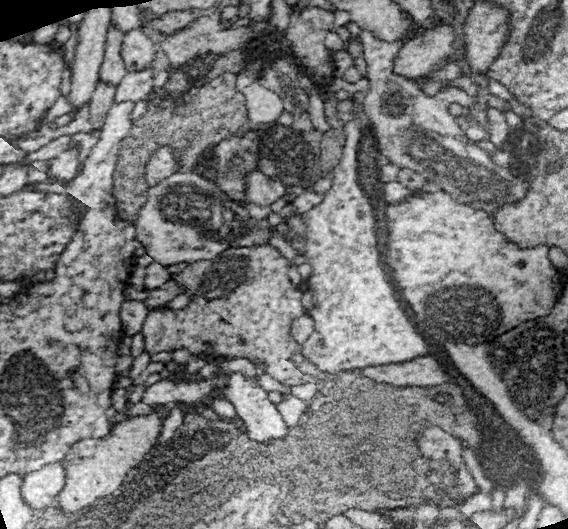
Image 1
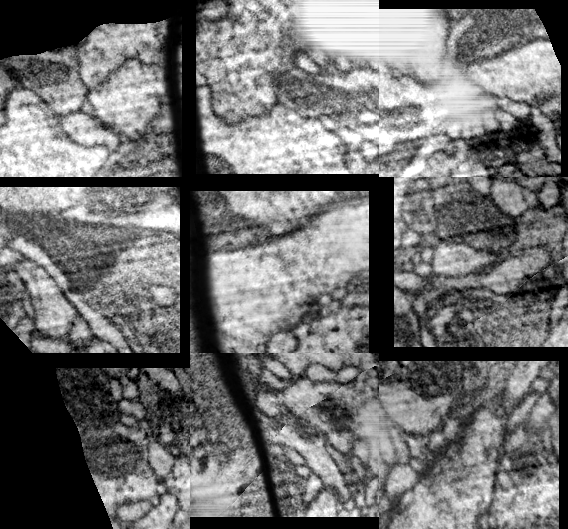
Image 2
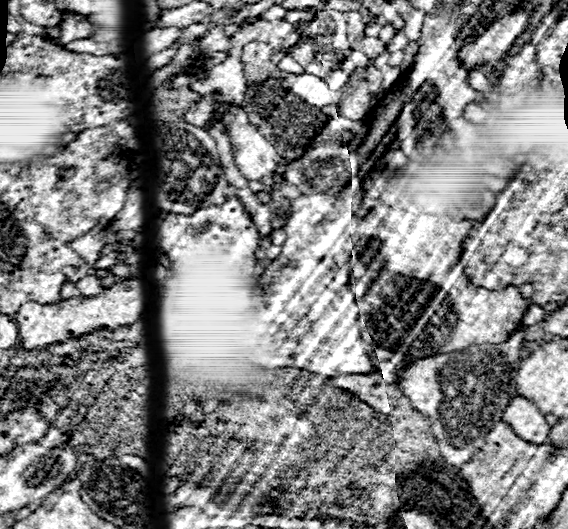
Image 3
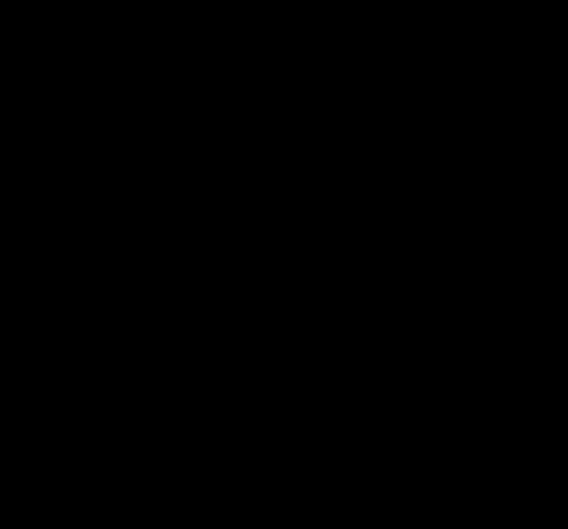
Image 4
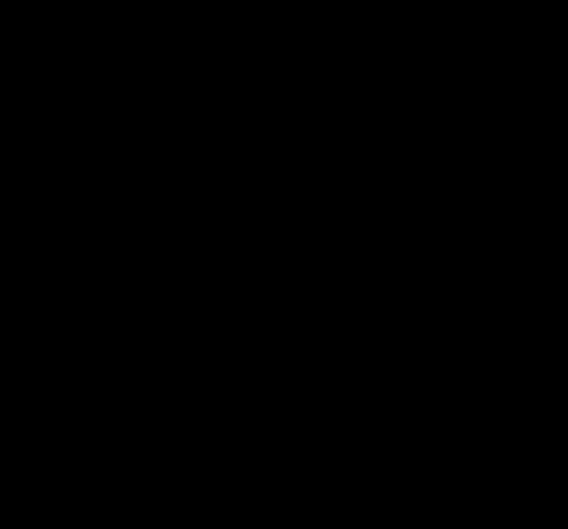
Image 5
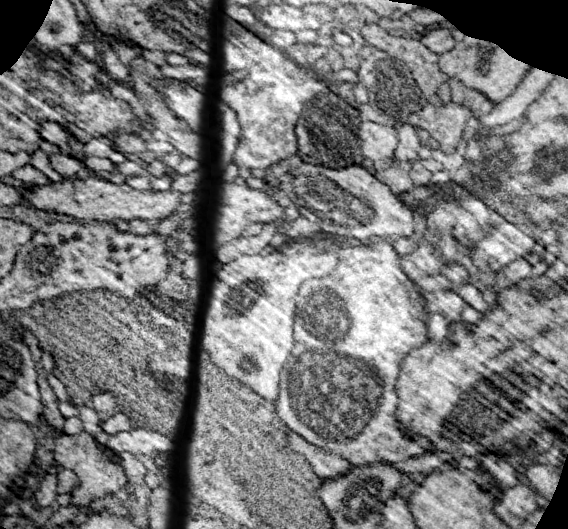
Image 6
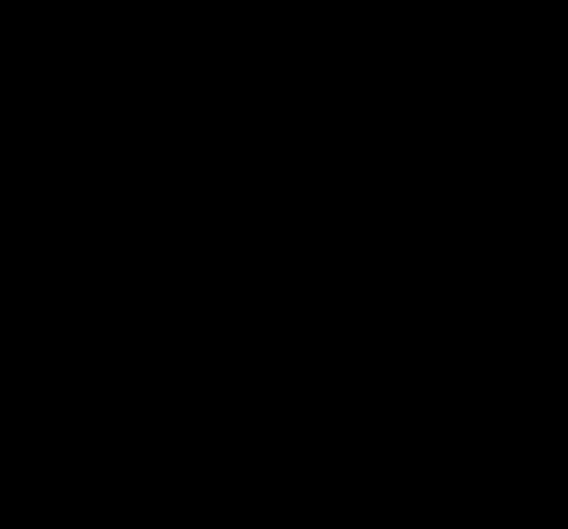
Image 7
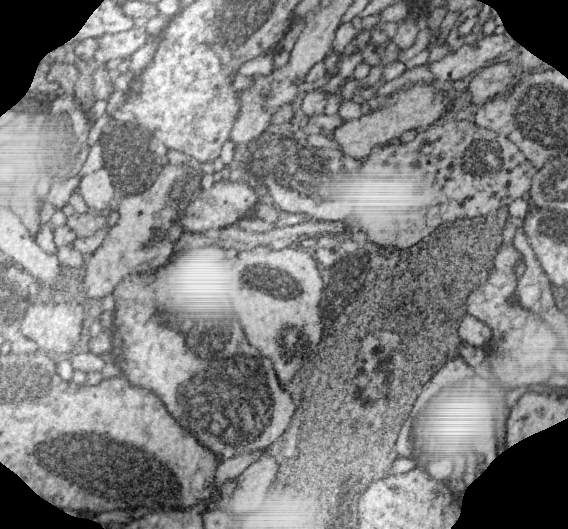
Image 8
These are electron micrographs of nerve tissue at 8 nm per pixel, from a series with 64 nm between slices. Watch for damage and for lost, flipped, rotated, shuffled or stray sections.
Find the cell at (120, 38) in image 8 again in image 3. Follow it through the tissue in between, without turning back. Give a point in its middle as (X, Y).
(158, 39)

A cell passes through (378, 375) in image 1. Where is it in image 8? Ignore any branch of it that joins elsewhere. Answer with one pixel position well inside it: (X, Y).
(253, 485)

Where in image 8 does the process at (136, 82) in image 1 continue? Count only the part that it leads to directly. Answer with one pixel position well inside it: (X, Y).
(88, 47)

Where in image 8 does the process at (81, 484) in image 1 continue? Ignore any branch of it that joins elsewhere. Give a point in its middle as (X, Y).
(418, 109)

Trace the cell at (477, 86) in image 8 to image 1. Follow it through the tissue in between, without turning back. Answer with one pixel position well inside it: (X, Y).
(40, 489)

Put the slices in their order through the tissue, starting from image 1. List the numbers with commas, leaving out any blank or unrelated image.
1, 2, 3, 6, 8

